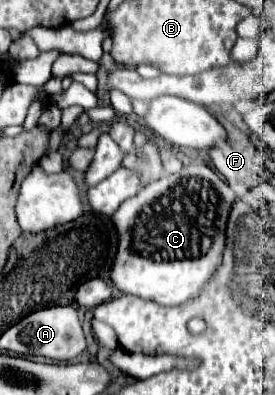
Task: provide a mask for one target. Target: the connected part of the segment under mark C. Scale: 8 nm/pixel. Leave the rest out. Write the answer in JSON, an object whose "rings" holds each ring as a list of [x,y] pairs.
{"rings":[[[204,163],[184,165],[180,173],[162,177],[126,199],[112,217],[120,235],[118,255],[110,271],[114,287],[126,295],[150,299],[160,305],[184,305],[188,299],[196,299],[206,289],[210,277],[214,277],[214,271],[218,271],[218,263],[222,263],[226,225],[236,199],[238,195]]]}

